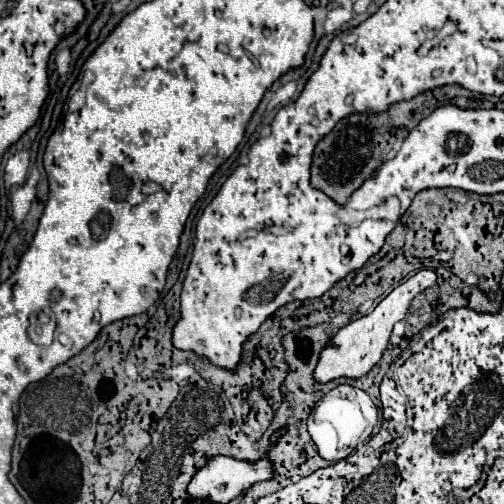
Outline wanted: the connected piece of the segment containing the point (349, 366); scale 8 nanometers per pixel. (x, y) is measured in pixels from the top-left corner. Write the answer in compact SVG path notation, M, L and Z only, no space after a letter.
M423 268L419 270L417 274L413 274L411 278L407 278L405 282L401 282L393 292L389 292L369 314L349 322L347 326L343 326L321 350L319 354L319 360L317 360L317 366L313 370L313 380L319 382L319 384L325 384L325 382L333 382L337 378L361 378L365 376L383 356L383 350L387 348L387 342L389 342L389 336L391 336L391 328L397 320L403 320L407 310L409 310L409 304L411 300L423 292L425 288L433 286L437 282L437 272L435 270L429 270L429 268Z

